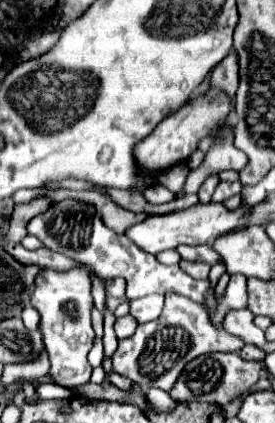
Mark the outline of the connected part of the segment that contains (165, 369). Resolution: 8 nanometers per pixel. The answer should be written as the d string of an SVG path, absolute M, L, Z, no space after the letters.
M166 294L166 306L160 318L138 324L136 332L130 338L118 342L118 350L112 356L112 368L120 376L130 378L144 388L154 386L168 392L190 360L208 352L240 352L242 346L242 338L218 328L214 330L204 306L178 294Z

